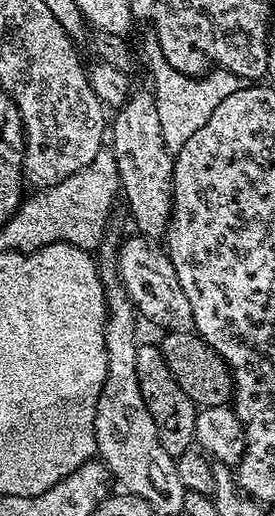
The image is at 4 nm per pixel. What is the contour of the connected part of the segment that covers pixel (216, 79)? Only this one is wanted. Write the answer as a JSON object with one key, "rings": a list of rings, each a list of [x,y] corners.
{"rings":[[[146,33],[142,37],[139,51],[141,55],[145,54],[145,63],[153,74],[152,86],[155,88],[165,144],[170,153],[176,153],[198,129],[203,129],[203,125],[207,125],[207,117],[215,113],[215,108],[243,86],[243,80],[230,71],[214,69],[200,77],[179,73],[179,69],[175,69],[163,57],[163,49],[159,49],[159,37],[155,34]]]}

